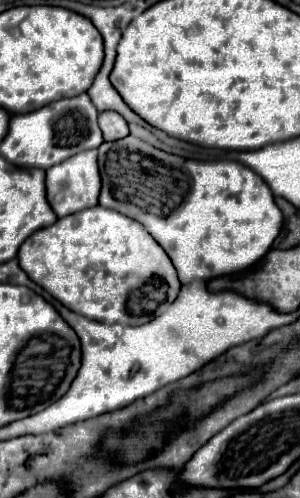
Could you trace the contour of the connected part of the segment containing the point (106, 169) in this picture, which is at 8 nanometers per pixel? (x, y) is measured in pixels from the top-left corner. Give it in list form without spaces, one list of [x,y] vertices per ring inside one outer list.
[[[126,136],[124,140],[104,142],[98,148],[98,164],[102,176],[100,206],[132,216],[132,220],[140,222],[170,256],[182,284],[190,284],[194,280],[208,282],[218,276],[252,268],[266,256],[280,234],[282,212],[274,202],[272,190],[256,172],[238,162],[186,162],[180,156],[166,154],[134,136]]]

